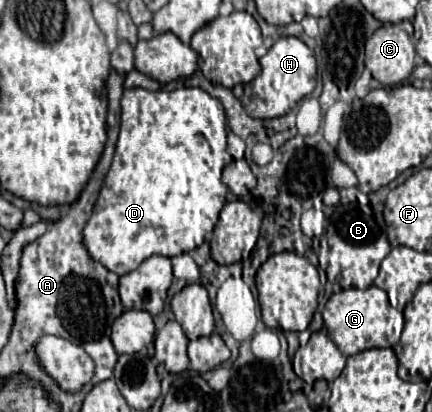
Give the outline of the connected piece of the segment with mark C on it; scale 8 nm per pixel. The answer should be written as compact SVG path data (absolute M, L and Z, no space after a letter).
M402 21L396 25L382 25L366 41L366 67L370 69L372 77L376 81L380 81L382 85L396 85L396 83L402 83L404 79L410 77L410 73L414 69L414 57L416 57L412 33L414 33L412 23Z

